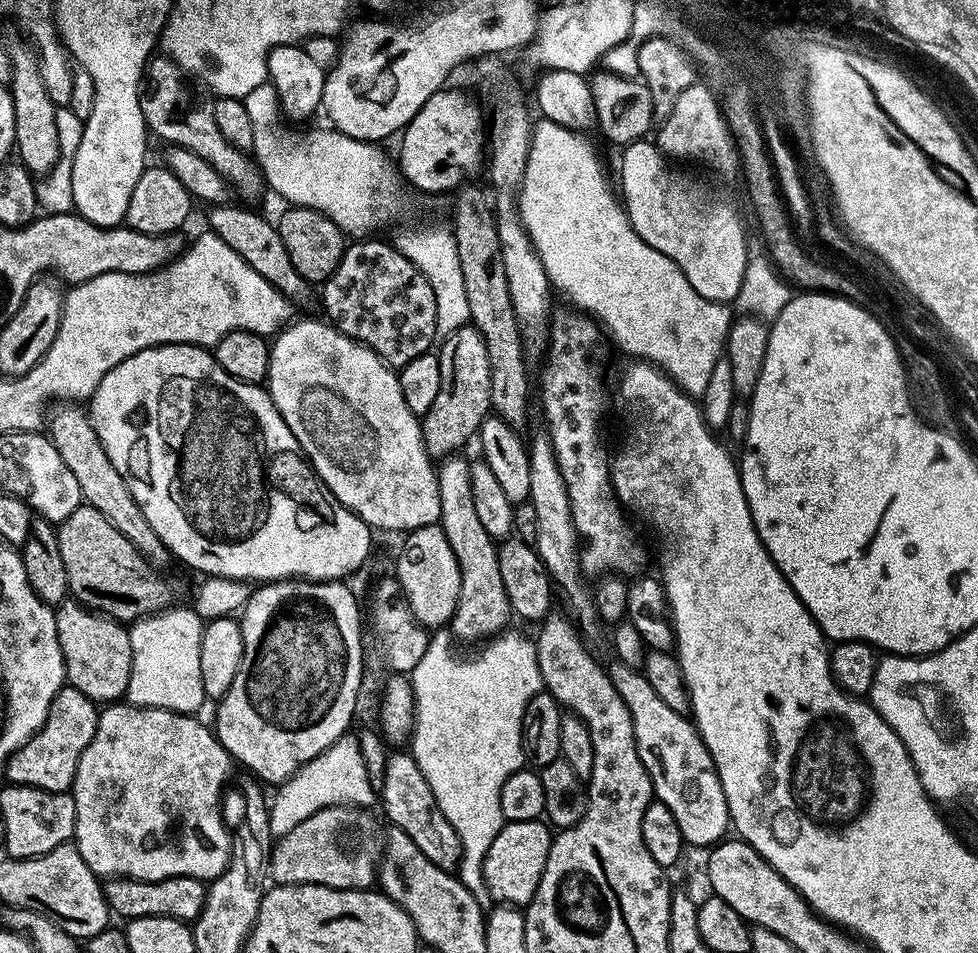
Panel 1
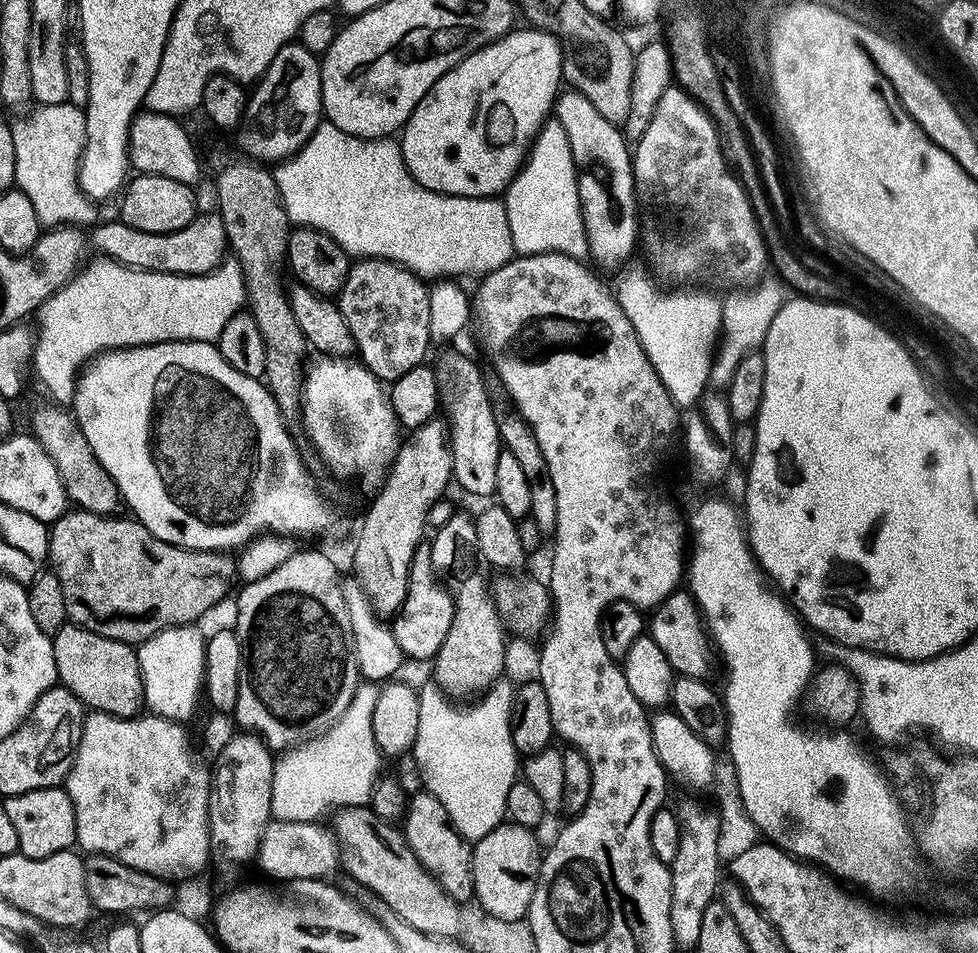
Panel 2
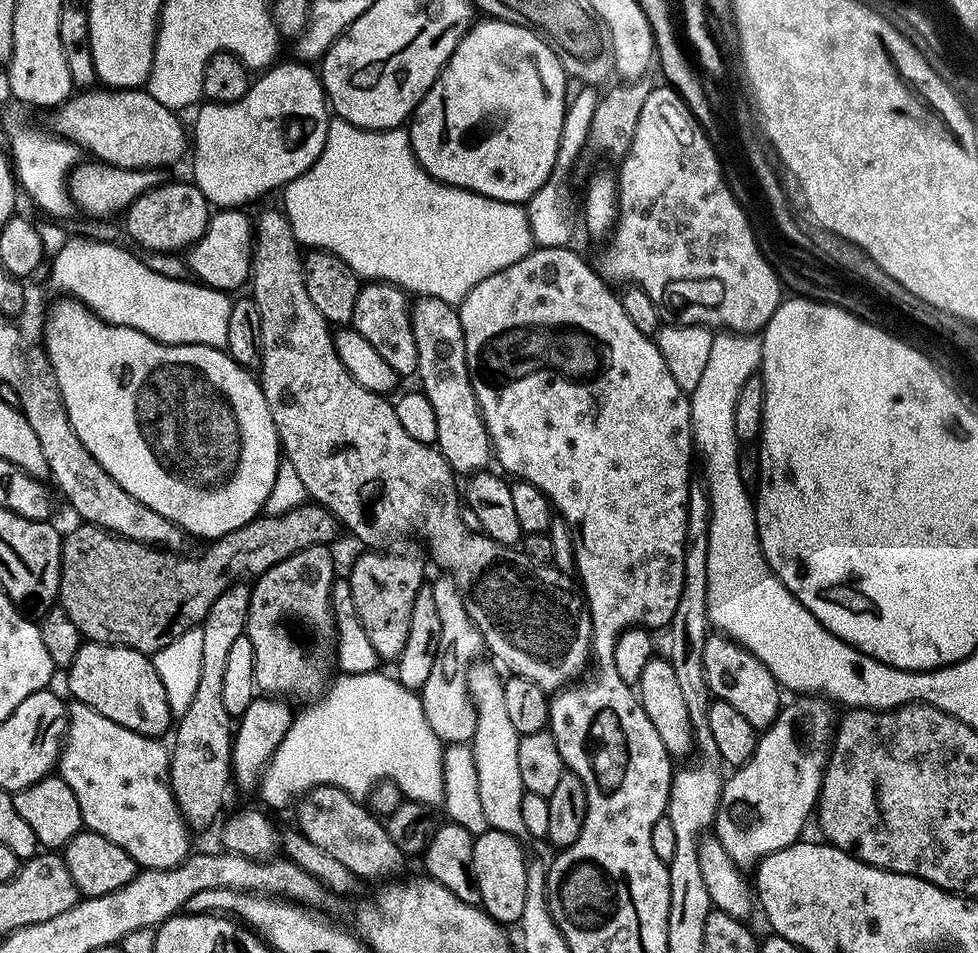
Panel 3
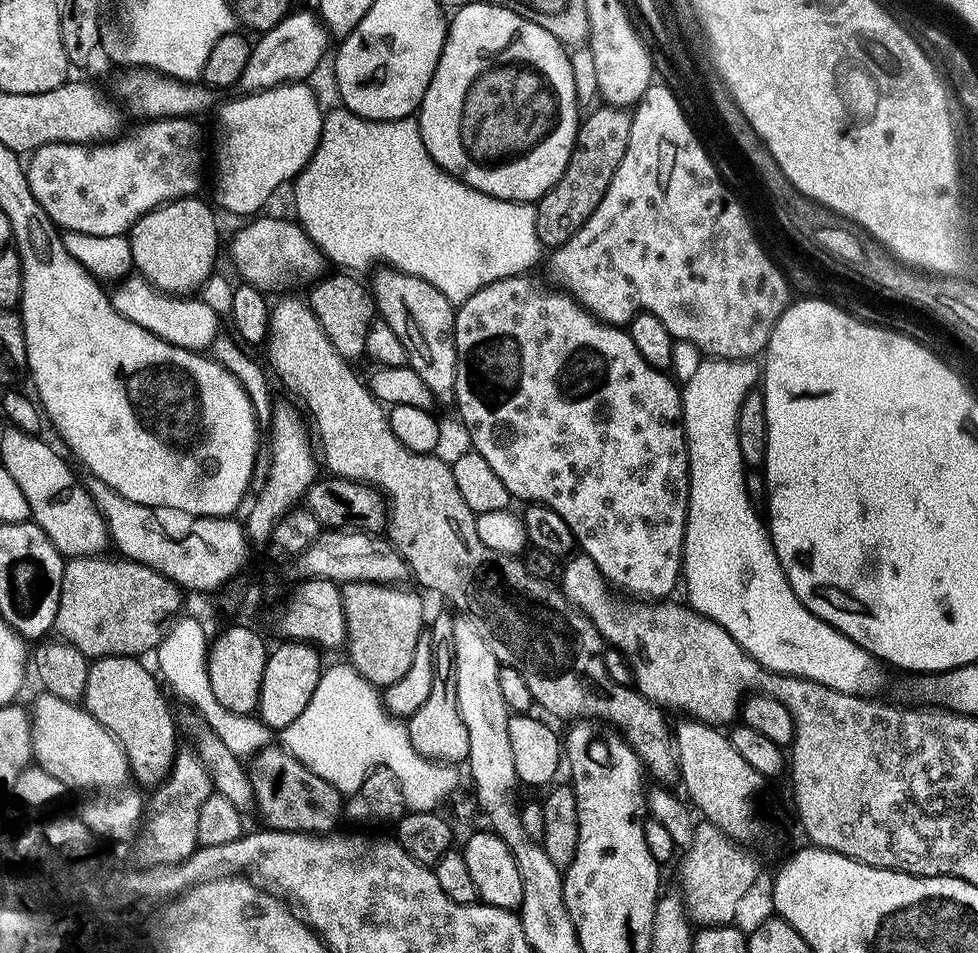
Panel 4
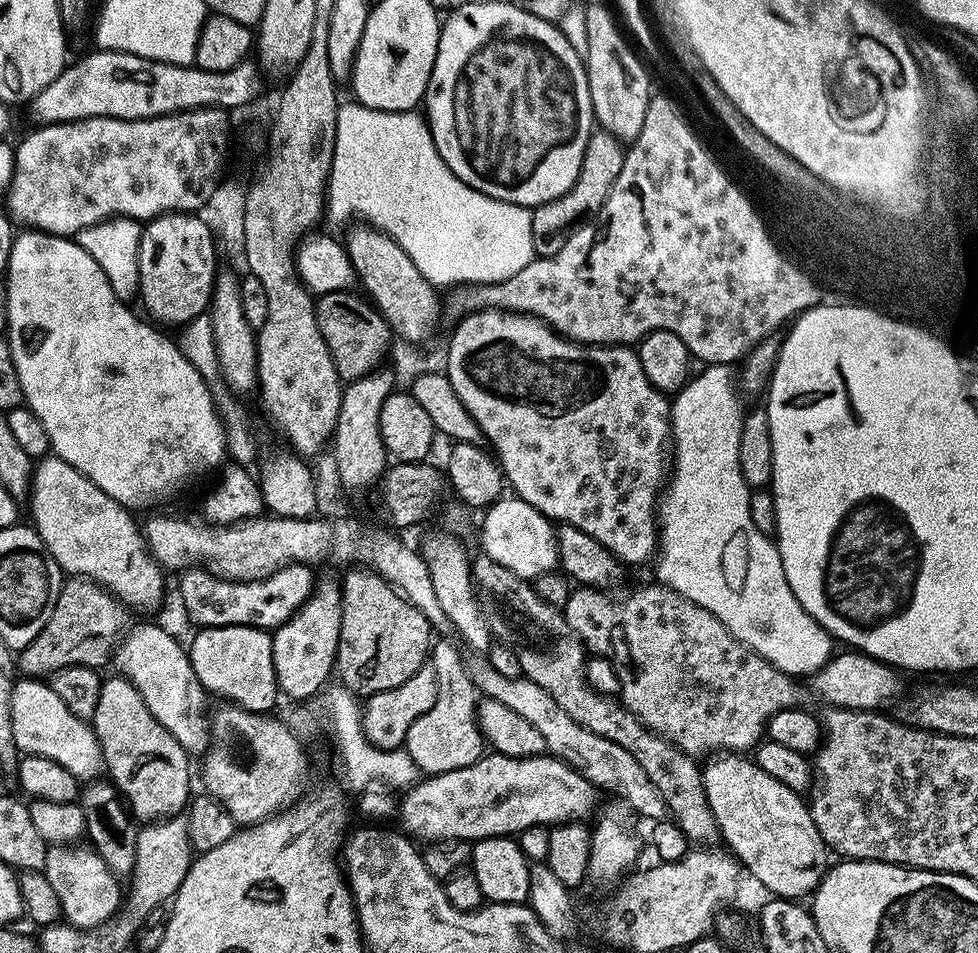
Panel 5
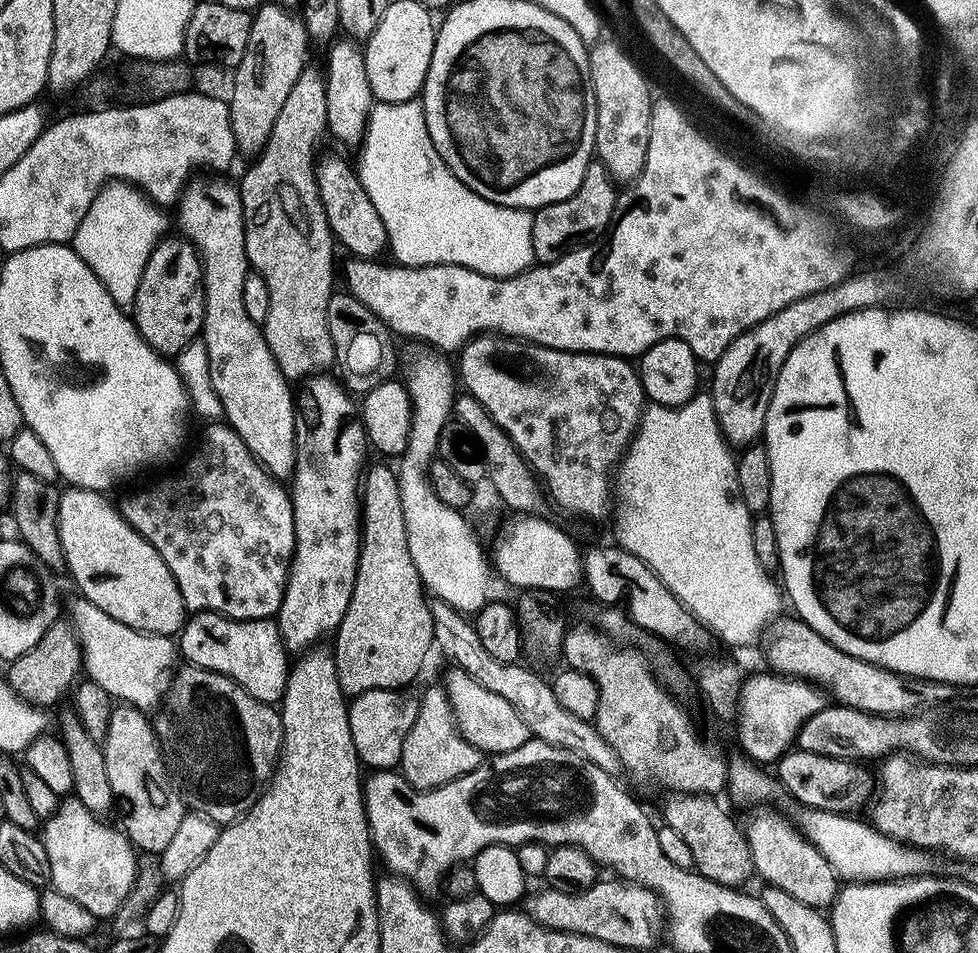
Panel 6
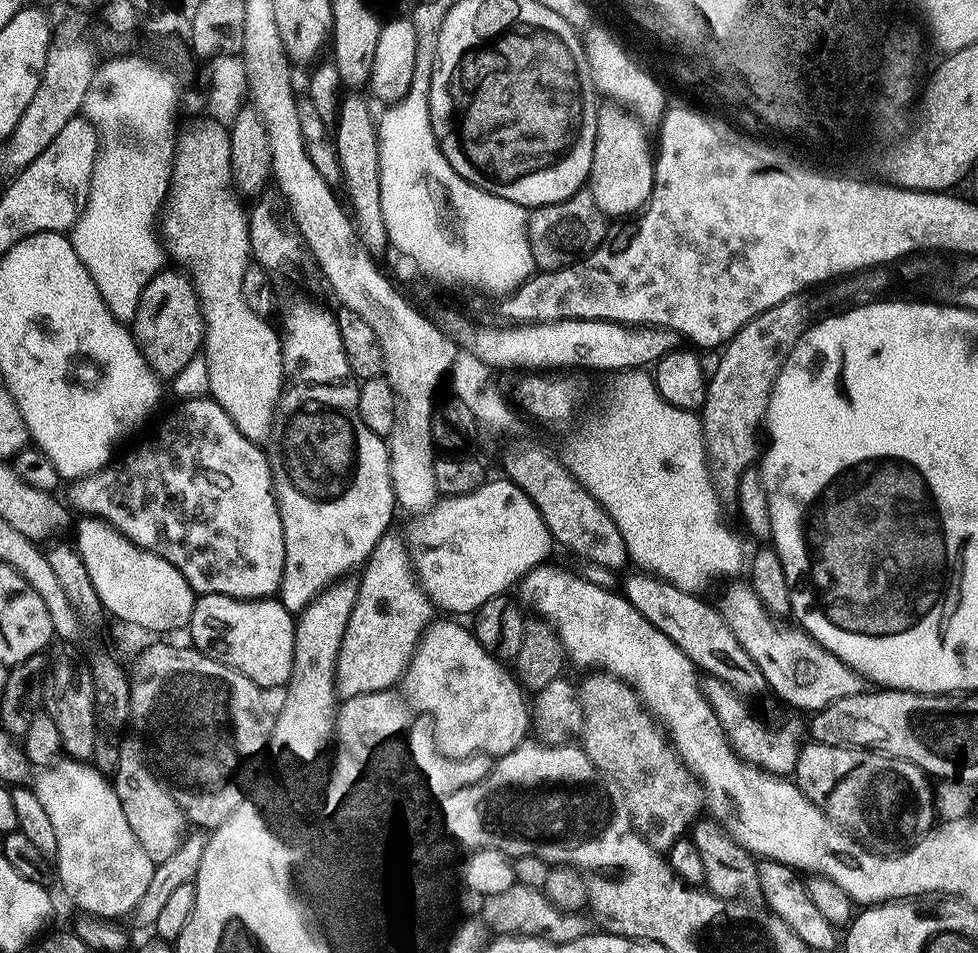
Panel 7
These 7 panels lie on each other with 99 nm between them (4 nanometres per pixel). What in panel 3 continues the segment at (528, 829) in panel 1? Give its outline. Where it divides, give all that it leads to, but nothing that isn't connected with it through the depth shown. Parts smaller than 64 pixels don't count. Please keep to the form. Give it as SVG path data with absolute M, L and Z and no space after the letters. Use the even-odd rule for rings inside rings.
M488 828L474 839L472 877L478 882L479 907L495 918L501 926L515 925L522 918L526 906L526 874L530 863L517 837L497 828Z

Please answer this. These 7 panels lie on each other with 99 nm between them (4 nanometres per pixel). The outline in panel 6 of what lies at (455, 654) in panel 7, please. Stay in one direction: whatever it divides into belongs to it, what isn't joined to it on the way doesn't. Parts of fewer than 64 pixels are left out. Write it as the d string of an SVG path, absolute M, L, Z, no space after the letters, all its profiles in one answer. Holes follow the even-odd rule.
M449 667L449 672L442 677L444 689L448 691L448 701L452 707L452 713L456 719L457 729L464 735L466 742L470 742L484 754L497 752L509 752L518 750L530 739L526 722L518 718L518 710L494 694L494 690L486 690L486 686L478 686L470 674L466 674L461 668Z

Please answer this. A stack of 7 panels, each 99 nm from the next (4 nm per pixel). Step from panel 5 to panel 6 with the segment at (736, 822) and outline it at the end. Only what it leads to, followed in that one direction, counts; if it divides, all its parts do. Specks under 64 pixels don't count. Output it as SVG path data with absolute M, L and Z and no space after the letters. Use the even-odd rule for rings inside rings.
M760 812L748 826L746 824L746 837L755 875L761 876L765 885L786 890L790 898L798 898L798 902L806 902L811 908L831 909L842 887L841 877L818 849L800 835L799 828L789 817L787 820L776 812Z

